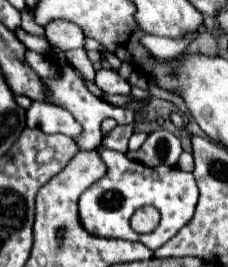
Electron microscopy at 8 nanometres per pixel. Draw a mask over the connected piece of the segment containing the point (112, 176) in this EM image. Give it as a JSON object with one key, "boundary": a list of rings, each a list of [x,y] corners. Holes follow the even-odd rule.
{"boundary":[[[104,150],[102,152],[102,160],[106,162],[106,174],[94,182],[82,196],[80,196],[80,222],[82,226],[92,234],[92,236],[100,236],[100,238],[124,238],[124,240],[136,240],[136,242],[142,242],[146,244],[148,248],[156,250],[160,248],[162,244],[166,244],[172,236],[178,234],[178,230],[194,216],[194,208],[196,208],[196,202],[198,202],[198,186],[196,186],[196,180],[190,172],[184,172],[180,170],[178,166],[154,166],[154,168],[148,168],[136,160],[130,160],[126,154],[120,154],[120,152],[114,152],[114,150]],[[142,206],[154,206],[162,212],[162,220],[160,224],[150,232],[150,234],[138,234],[130,228],[130,216],[134,214],[136,208],[142,208]]]}

